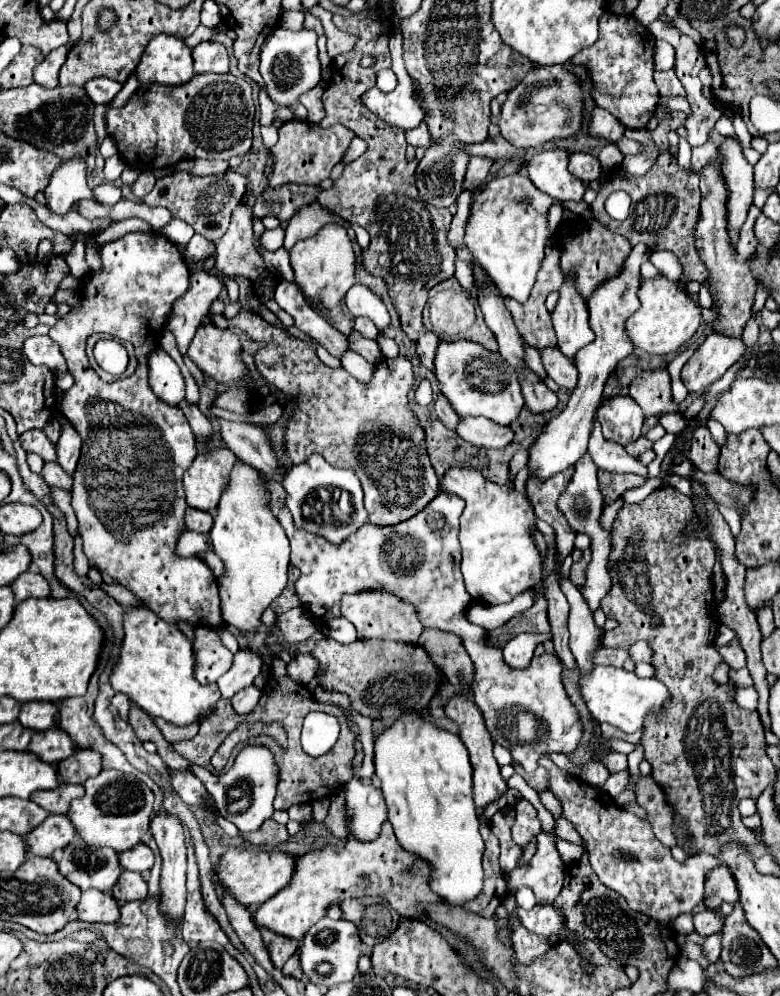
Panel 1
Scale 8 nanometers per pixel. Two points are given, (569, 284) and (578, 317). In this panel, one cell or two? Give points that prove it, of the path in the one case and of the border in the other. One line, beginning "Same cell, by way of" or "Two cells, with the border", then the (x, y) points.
Same cell, by way of (579, 316)

